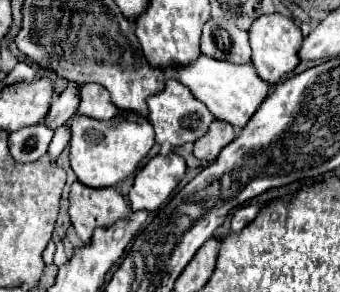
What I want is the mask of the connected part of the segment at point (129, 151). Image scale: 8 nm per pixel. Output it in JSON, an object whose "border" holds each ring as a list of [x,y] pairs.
{"border":[[[124,113],[110,121],[76,115],[72,121],[70,165],[80,183],[88,187],[112,187],[130,177],[154,145],[154,127],[144,115]]]}

